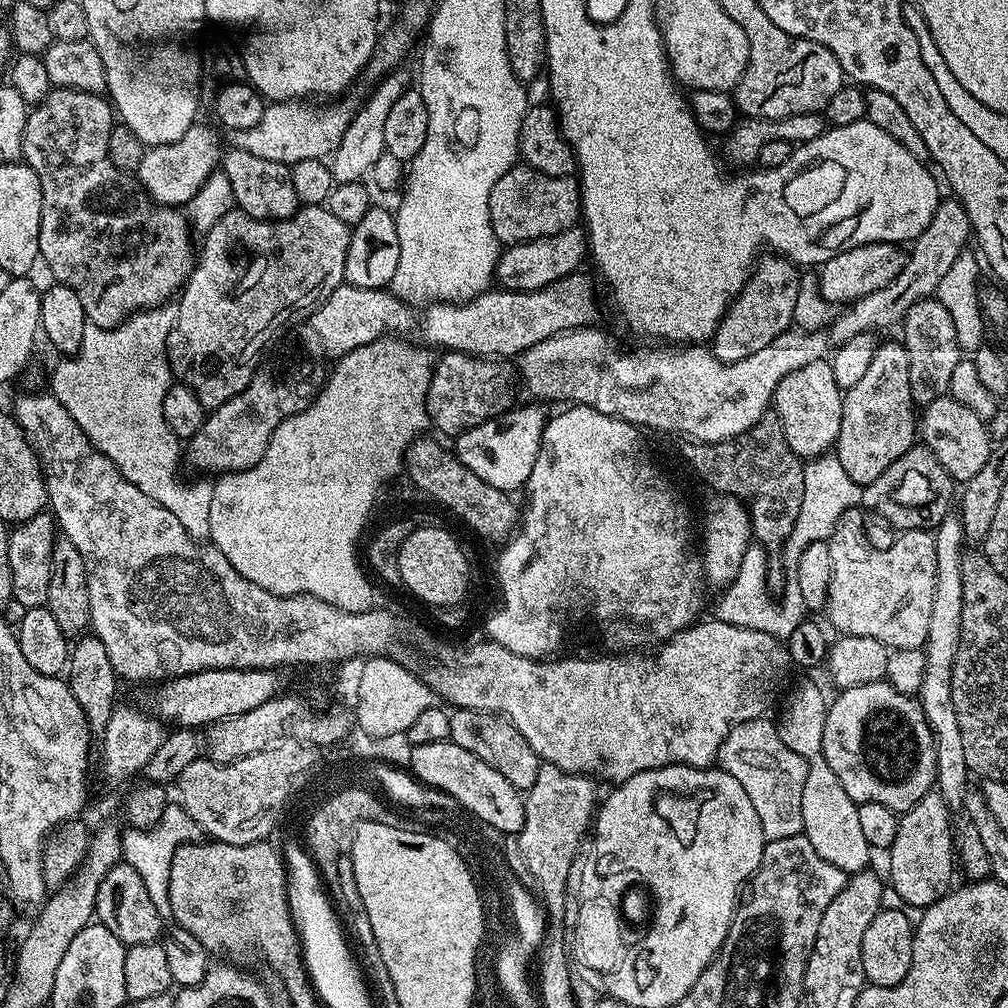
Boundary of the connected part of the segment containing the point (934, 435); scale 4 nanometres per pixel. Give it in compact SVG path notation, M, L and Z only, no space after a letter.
M950 395L934 398L922 408L918 416L918 436L923 447L928 448L938 462L942 462L946 474L950 474L956 482L974 478L974 474L986 466L986 458L990 458L994 447L985 420Z

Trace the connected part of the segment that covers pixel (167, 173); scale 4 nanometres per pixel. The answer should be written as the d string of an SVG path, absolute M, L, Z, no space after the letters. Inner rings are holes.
M197 122L190 130L186 130L186 134L182 134L182 138L178 138L178 142L153 144L145 151L138 169L138 184L155 203L165 206L187 205L192 195L208 181L212 173L217 171L222 160L222 147L220 148L220 140L216 137L217 129L212 128L207 128L203 122Z

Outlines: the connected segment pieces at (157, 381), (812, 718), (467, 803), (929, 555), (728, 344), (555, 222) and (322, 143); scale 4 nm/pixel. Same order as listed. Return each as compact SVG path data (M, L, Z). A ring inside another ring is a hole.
M169 302L159 308L148 308L144 312L136 312L123 320L116 328L89 327L82 334L82 346L76 355L61 359L60 365L52 372L50 391L53 396L66 406L70 418L78 422L78 426L86 434L90 443L124 475L146 498L158 502L182 526L186 526L186 534L196 540L207 541L210 537L210 501L214 498L213 481L208 478L196 478L187 484L180 477L180 460L182 464L182 441L166 426L166 418L162 414L162 398L166 398L166 390L174 383L174 373L168 355L168 335L176 325L176 304Z
M804 680L792 689L787 689L782 703L779 705L780 717L775 717L774 723L778 730L778 738L794 754L798 754L808 763L806 770L806 783L802 785L802 822L804 823L803 835L810 838L814 850L830 866L838 866L846 874L865 871L869 867L868 855L870 849L866 837L862 834L862 825L858 822L856 801L842 790L842 782L838 782L838 774L830 770L830 762L826 762L822 750L822 734L826 731L826 714L830 703L829 697L824 697L824 692L812 680Z
M443 740L442 742L426 742L426 746L415 746L410 752L410 764L412 760L411 775L428 788L437 788L440 792L445 792L448 796L453 796L458 803L464 807L465 813L475 812L481 813L485 819L491 820L494 826L505 834L519 834L524 825L524 796L521 789L515 788L510 782L506 782L506 778L502 778L502 774L498 774L498 770L494 770L494 766L486 766L486 762L482 762L482 758L474 758L474 754L470 754L470 750L462 750L462 746L452 743L451 740Z
M845 512L826 541L830 546L828 620L840 636L878 638L889 650L923 648L930 630L930 606L934 606L935 535L923 528L909 528L893 544L875 548L864 537L856 514Z
M779 254L761 255L744 289L737 294L728 307L728 313L716 327L716 335L710 341L710 351L724 364L733 364L742 358L750 358L750 354L758 354L762 346L770 346L778 334L793 327L799 284L798 268L791 260Z
M514 166L509 172L504 172L502 178L494 182L494 190L490 190L488 205L492 229L501 245L504 246L518 244L521 240L546 238L550 234L558 234L567 228L575 228L582 216L580 185L571 175L547 176L527 166Z
M295 100L269 103L258 126L250 126L250 130L235 133L235 147L250 150L250 154L255 154L257 158L266 158L266 162L278 162L289 166L306 158L324 160L331 157L346 126L350 126L352 121L354 104L343 100L329 103L332 104L329 108L320 108L317 112L312 108L303 108L303 103ZM340 102L341 104L336 104Z

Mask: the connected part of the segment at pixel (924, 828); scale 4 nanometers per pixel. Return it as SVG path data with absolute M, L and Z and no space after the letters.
M933 790L918 801L909 812L900 816L898 834L887 853L888 872L892 875L890 888L908 904L923 910L935 900L941 900L953 887L954 824L953 813L946 806L940 793Z

